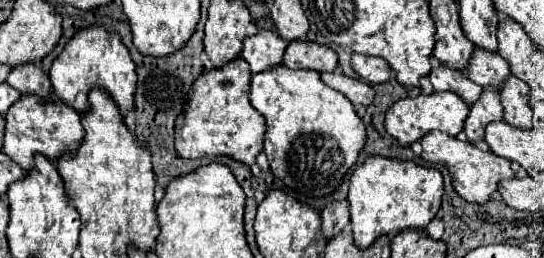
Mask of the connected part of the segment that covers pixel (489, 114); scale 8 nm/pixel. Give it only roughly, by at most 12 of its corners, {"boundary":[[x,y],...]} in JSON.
{"boundary":[[483,89],[465,119],[469,143],[483,139],[485,127],[503,119],[497,89]]}

